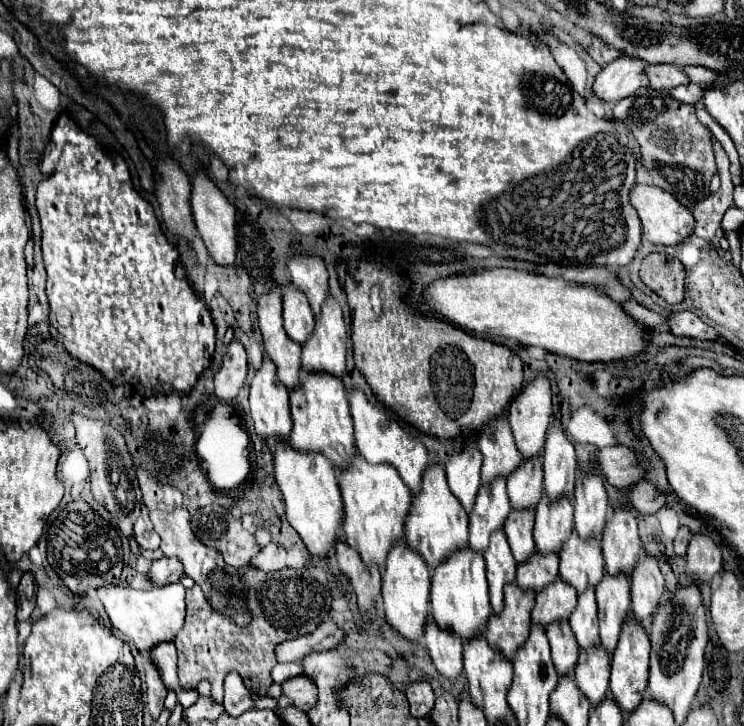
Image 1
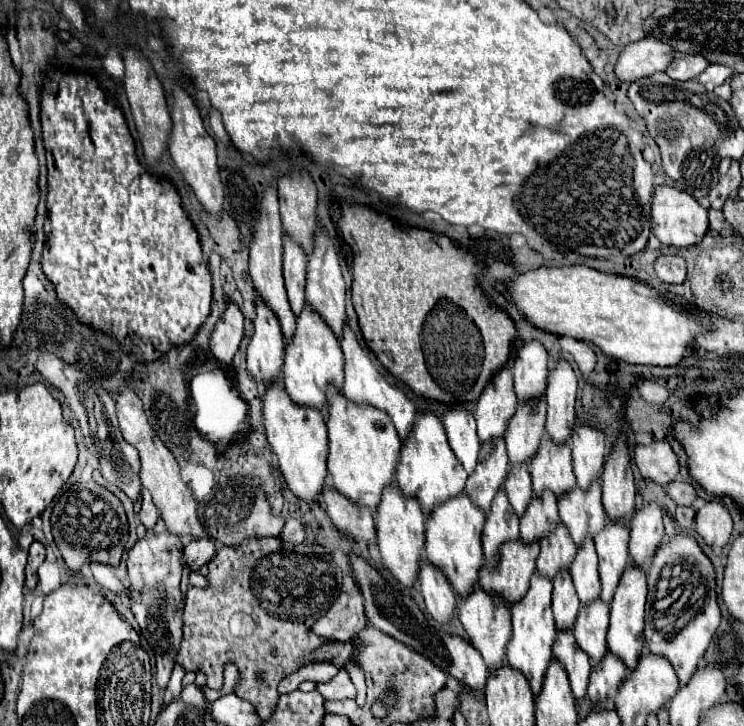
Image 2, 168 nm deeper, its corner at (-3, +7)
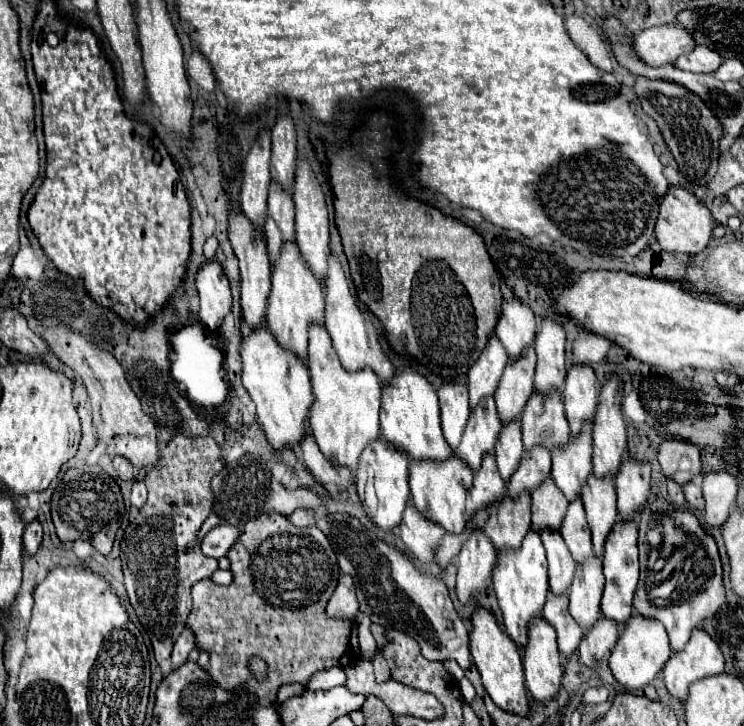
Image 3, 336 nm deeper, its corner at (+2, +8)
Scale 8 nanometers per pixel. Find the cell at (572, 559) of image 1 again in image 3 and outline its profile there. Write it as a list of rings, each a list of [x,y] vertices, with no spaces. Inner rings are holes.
[[[583,425],[579,437],[569,437],[567,449],[555,449],[555,453],[551,453],[551,475],[569,501],[581,493],[583,481],[593,469],[591,451],[591,425]]]

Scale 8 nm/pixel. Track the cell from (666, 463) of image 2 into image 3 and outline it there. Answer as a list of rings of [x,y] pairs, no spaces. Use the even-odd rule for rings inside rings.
[[[663,441],[657,451],[657,459],[663,473],[677,483],[689,483],[695,475],[701,475],[701,447],[687,441]]]

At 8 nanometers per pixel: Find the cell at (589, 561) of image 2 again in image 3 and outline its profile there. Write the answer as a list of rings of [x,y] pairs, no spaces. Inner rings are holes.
[[[579,497],[569,503],[567,507],[567,517],[563,517],[563,529],[559,529],[567,547],[571,549],[571,555],[575,557],[577,563],[593,555],[591,549],[591,531],[585,519],[583,503]]]

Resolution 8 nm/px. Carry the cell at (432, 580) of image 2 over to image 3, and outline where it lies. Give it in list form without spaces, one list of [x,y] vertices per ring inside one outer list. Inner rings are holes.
[[[411,501],[407,503],[403,521],[399,523],[399,533],[409,553],[413,553],[423,567],[435,563],[433,545],[443,537],[443,529],[439,529],[439,525],[431,525],[431,521],[423,521],[423,517],[419,517],[419,509],[415,509]]]

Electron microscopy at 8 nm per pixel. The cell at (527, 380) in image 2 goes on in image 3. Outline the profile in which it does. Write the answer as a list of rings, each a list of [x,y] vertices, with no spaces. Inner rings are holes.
[[[515,295],[503,297],[503,313],[499,315],[499,325],[495,327],[495,335],[505,345],[507,355],[515,359],[523,353],[523,349],[533,347],[535,331],[537,323],[529,305],[519,301],[519,297]]]

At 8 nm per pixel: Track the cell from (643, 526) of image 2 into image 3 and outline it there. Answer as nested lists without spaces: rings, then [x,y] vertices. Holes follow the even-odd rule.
[[[627,457],[623,469],[615,475],[617,509],[623,519],[635,519],[639,509],[645,505],[649,495],[651,465],[647,461],[637,461]]]

